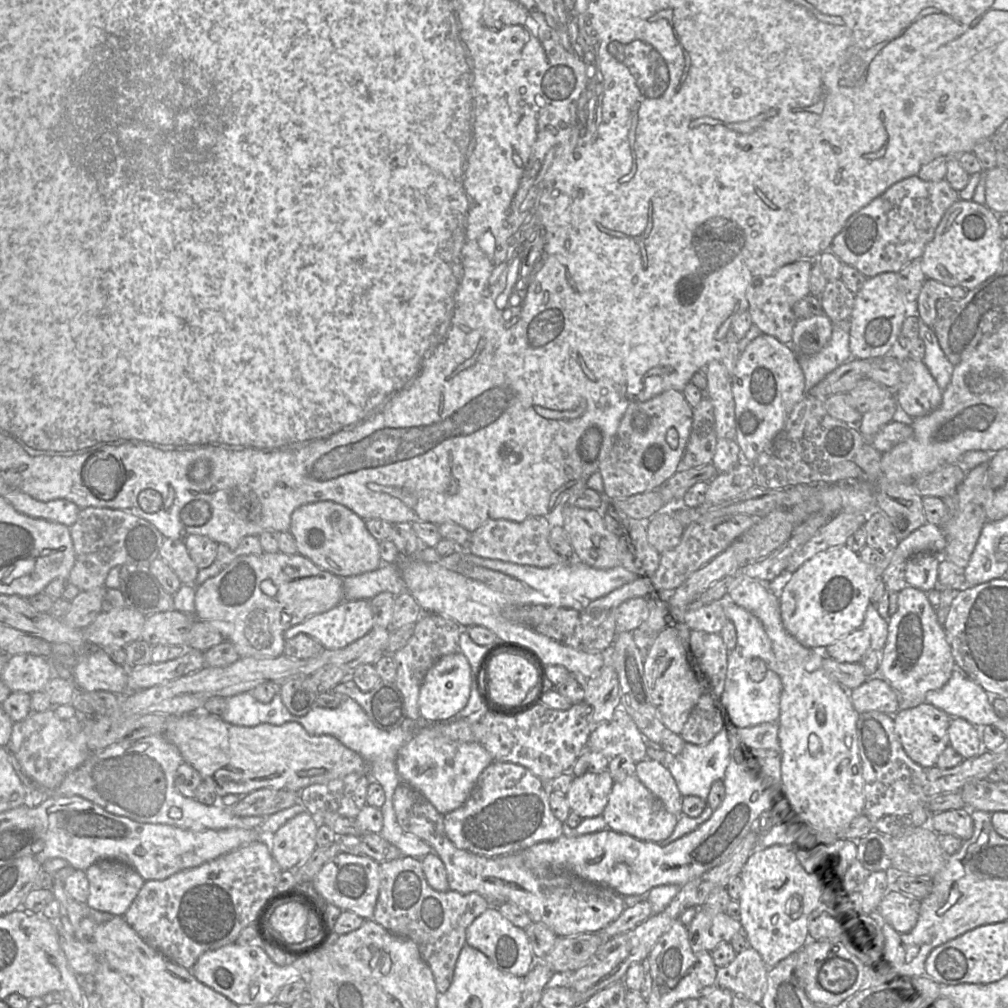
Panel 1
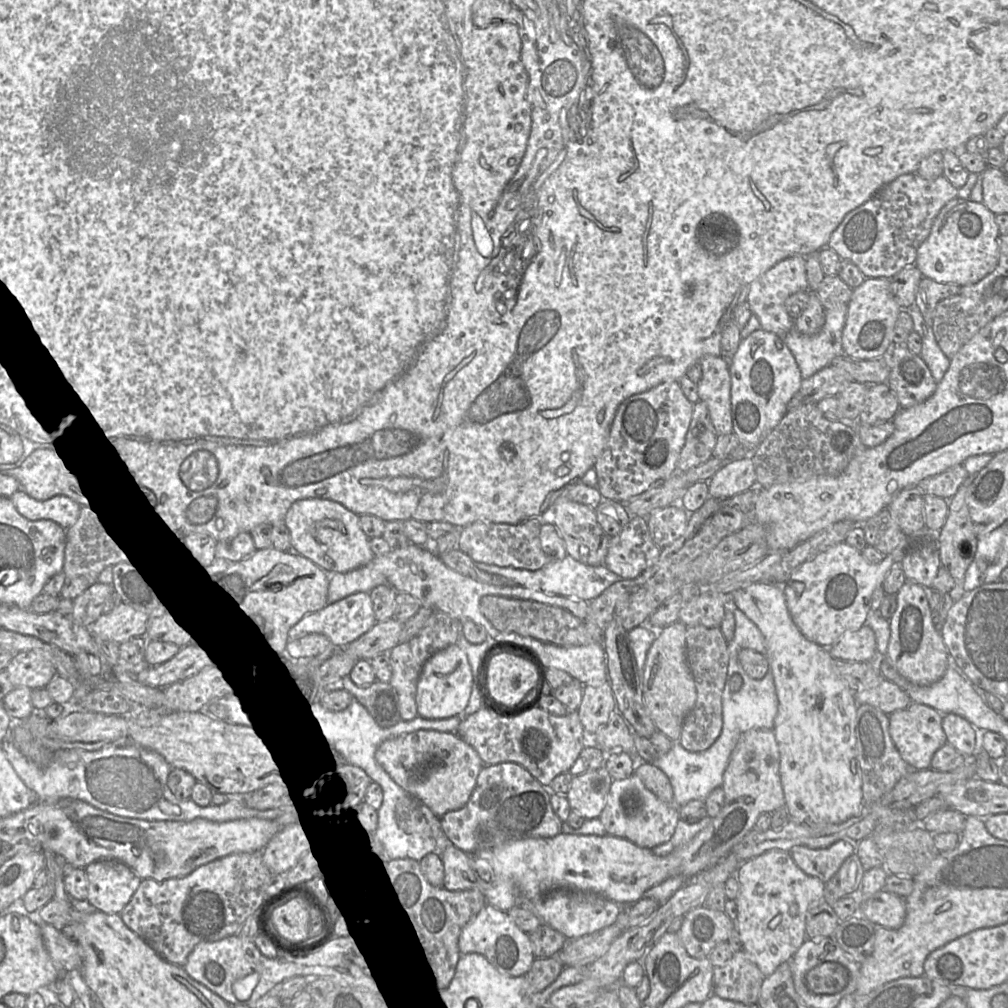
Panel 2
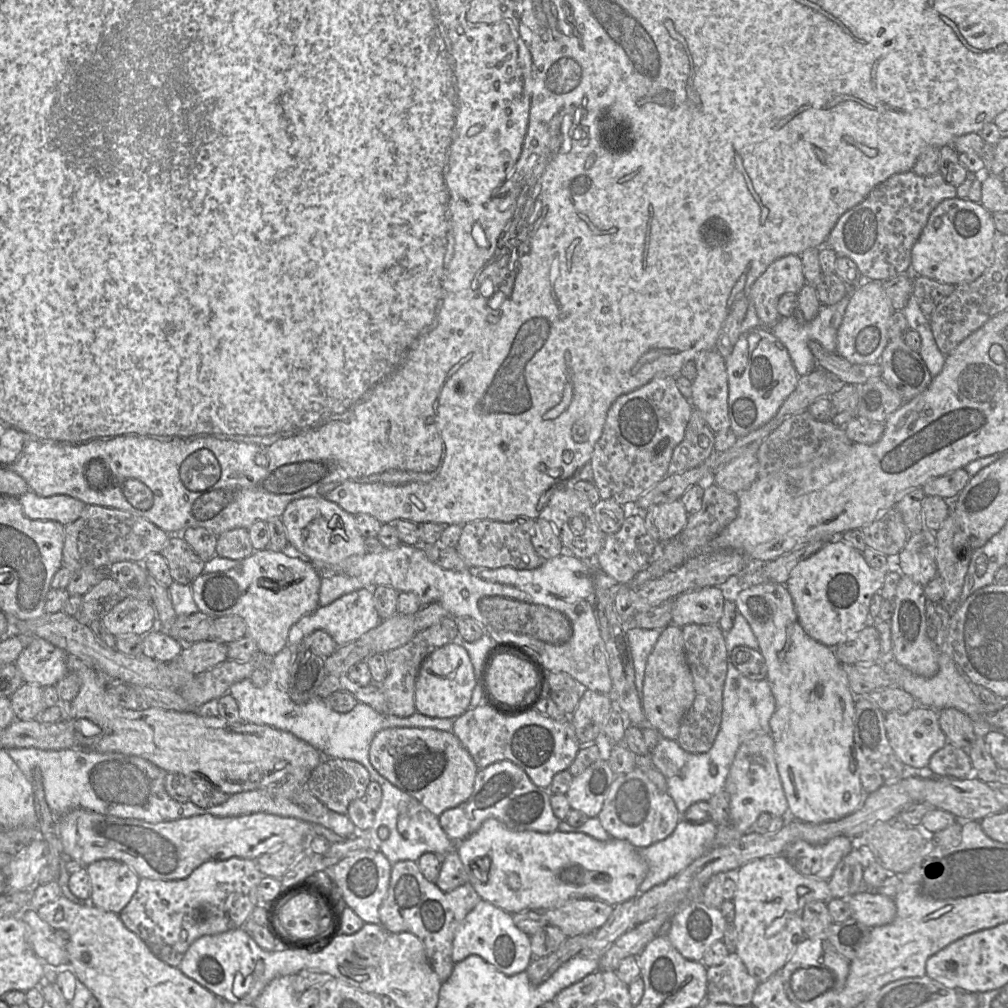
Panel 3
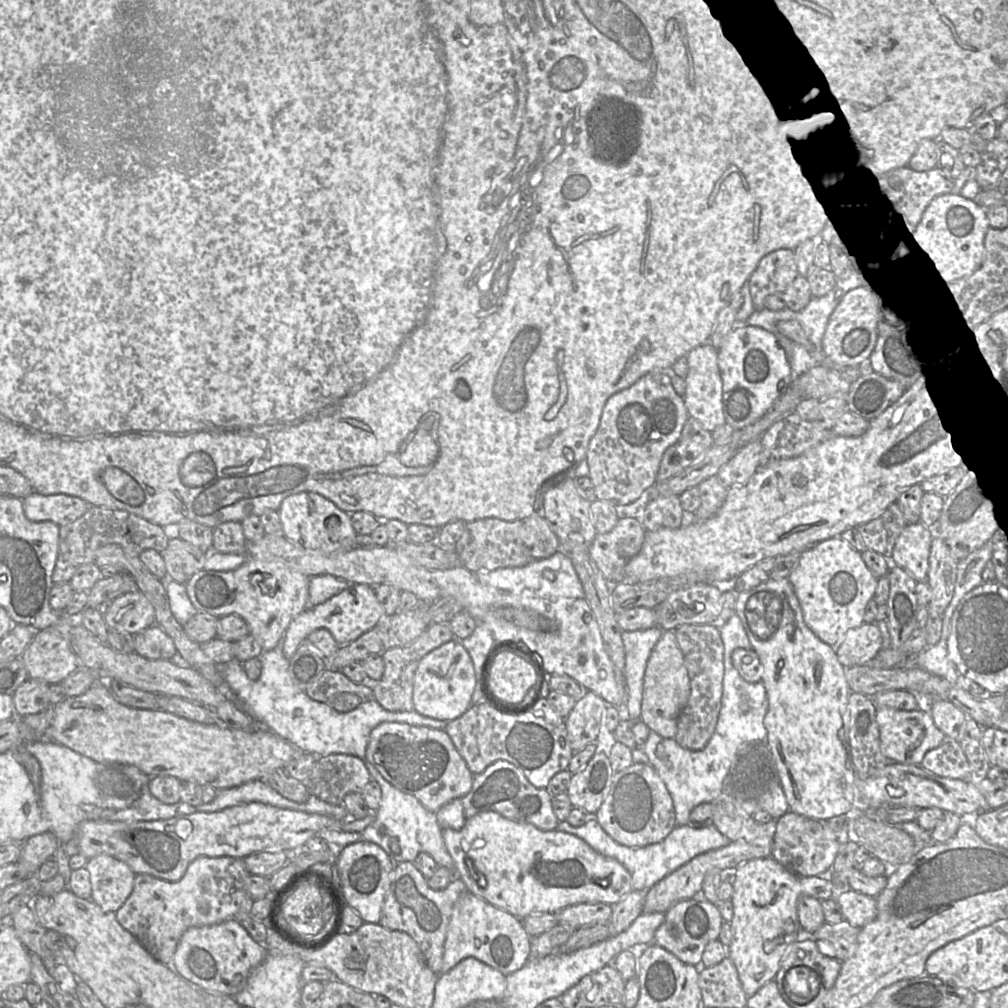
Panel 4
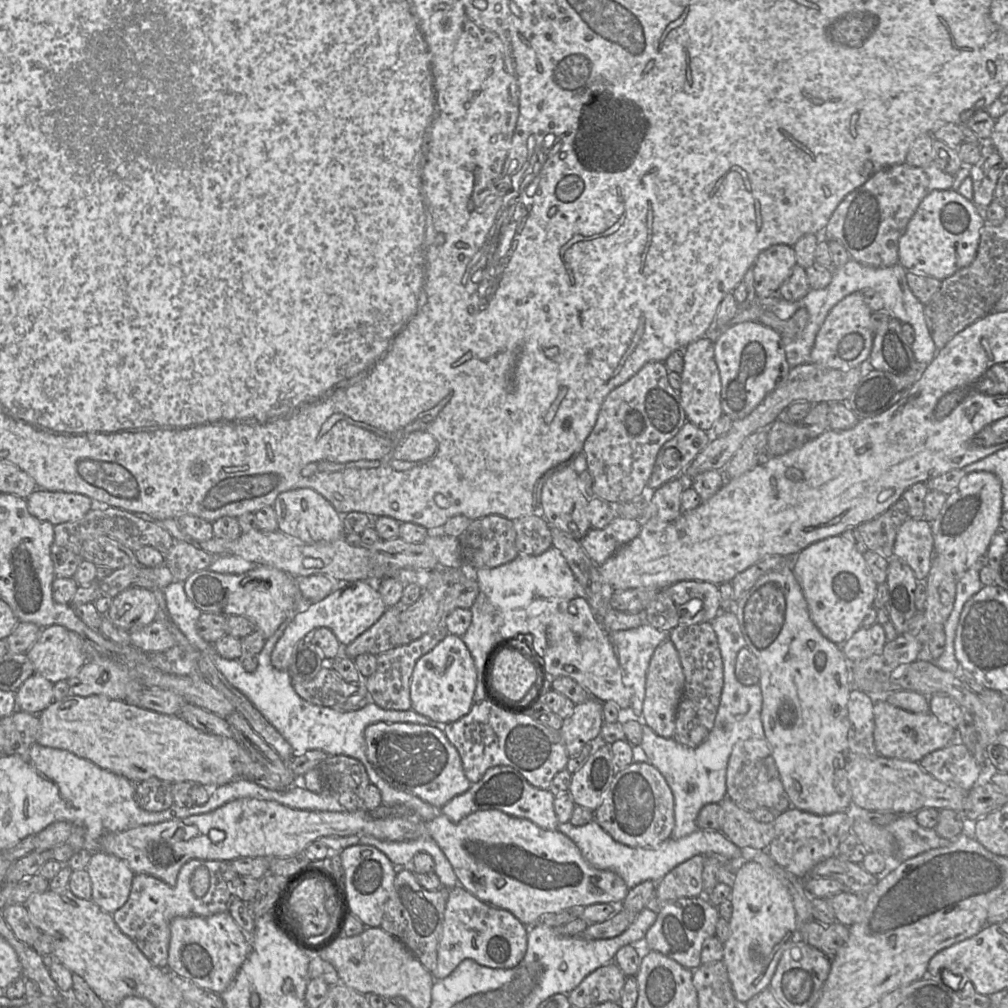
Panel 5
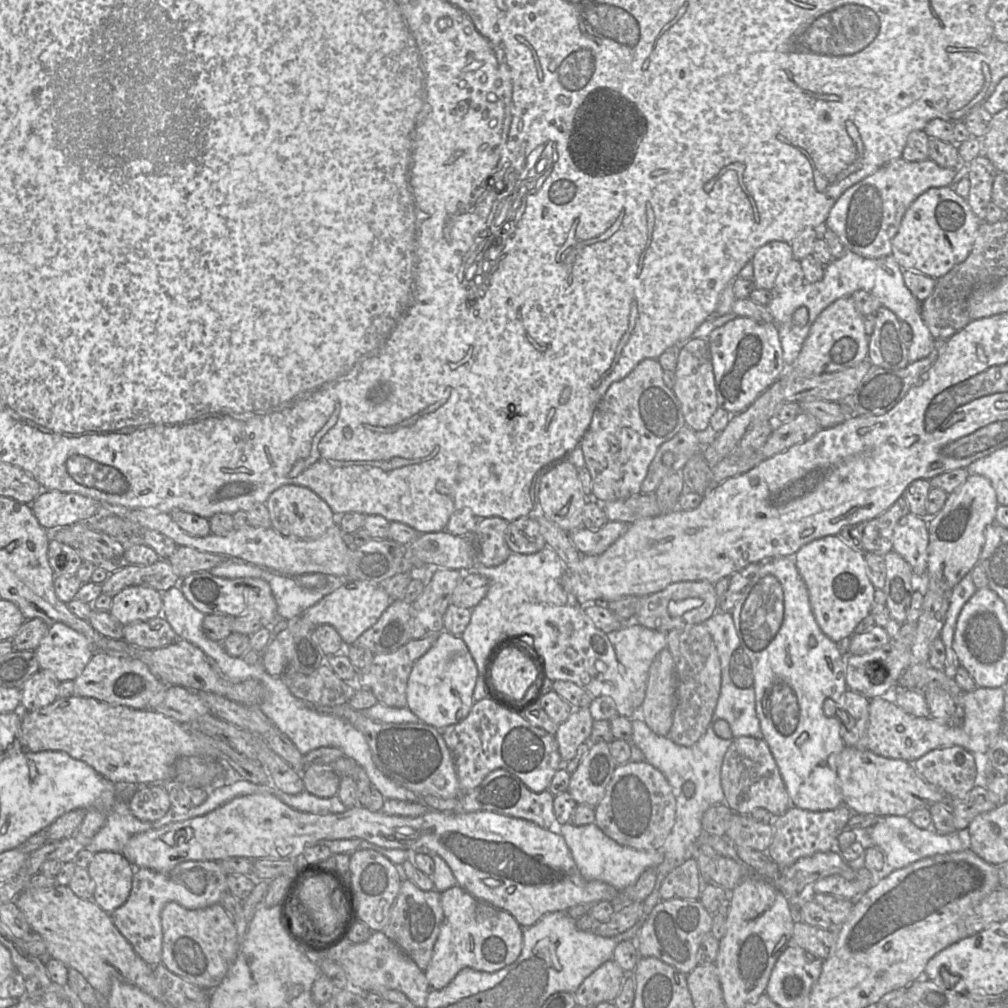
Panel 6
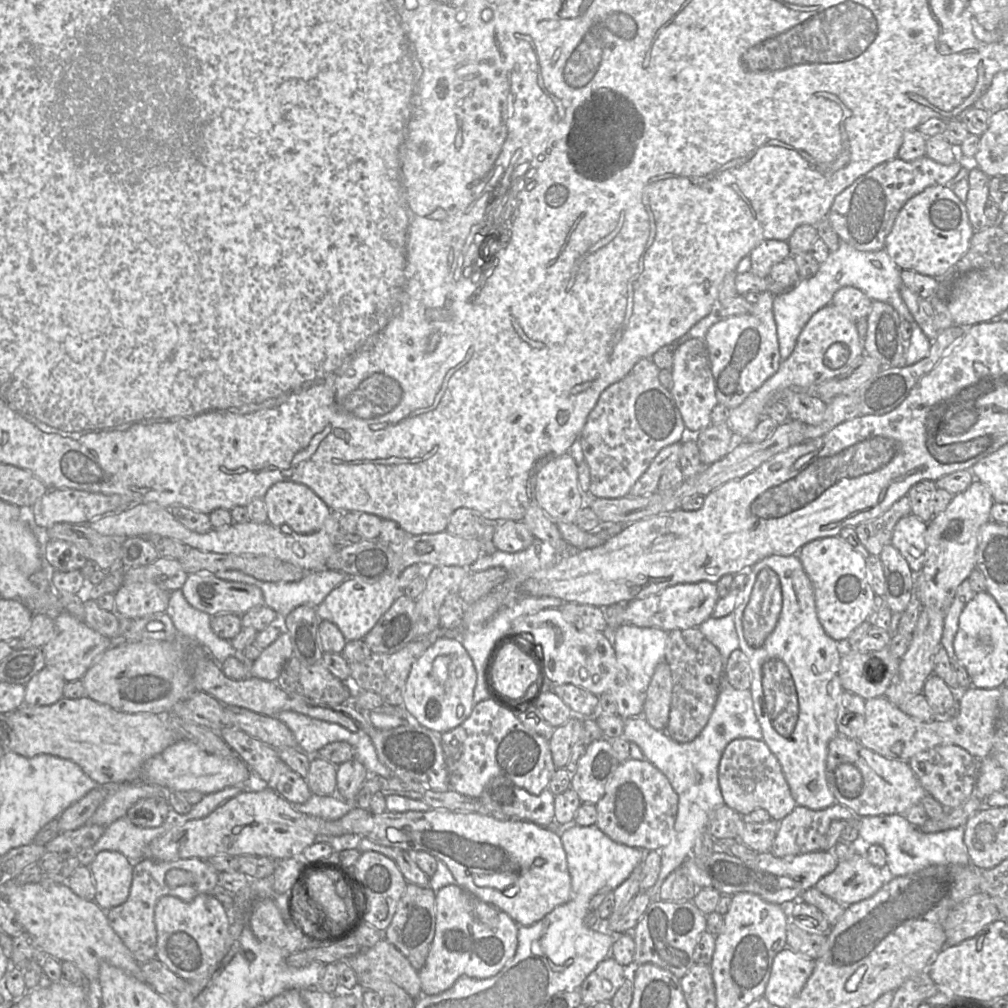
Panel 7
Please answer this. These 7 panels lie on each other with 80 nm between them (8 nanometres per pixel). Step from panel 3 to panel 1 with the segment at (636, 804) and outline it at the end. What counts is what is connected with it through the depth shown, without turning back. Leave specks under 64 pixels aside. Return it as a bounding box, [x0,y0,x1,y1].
[601,775,678,843]

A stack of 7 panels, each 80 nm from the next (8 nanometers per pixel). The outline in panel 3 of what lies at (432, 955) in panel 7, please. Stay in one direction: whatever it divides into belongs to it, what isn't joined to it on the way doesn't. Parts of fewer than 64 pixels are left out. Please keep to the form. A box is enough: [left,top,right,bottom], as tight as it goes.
[453,900,534,976]

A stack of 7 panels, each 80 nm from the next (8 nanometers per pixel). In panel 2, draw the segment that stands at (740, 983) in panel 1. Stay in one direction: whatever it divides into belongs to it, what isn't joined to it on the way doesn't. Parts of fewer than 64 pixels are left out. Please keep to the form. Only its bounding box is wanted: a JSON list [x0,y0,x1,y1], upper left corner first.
[713,951,765,1005]

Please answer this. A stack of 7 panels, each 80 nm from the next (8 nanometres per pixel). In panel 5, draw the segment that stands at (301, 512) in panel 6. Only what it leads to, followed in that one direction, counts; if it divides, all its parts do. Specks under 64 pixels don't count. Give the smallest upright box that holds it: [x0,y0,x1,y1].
[273,488,344,544]

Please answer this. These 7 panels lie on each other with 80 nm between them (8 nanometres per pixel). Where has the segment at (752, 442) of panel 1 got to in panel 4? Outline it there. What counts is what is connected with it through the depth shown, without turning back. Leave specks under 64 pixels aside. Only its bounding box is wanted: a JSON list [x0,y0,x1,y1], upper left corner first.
[718,324,793,430]

